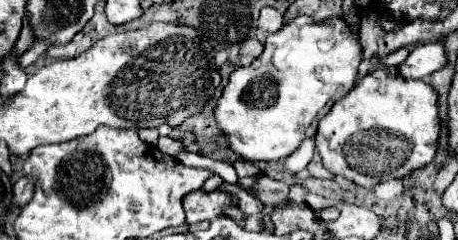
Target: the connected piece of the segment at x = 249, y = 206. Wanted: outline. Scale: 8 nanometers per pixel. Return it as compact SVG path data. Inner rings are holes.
M223 183L218 189L221 189L221 191L225 191L226 193L231 193L231 195L237 197L240 202L238 208L246 215L257 214L263 211L263 204L244 189L228 183Z

